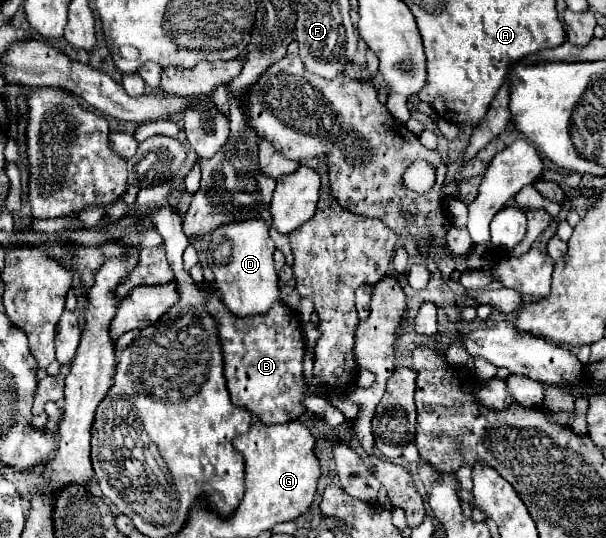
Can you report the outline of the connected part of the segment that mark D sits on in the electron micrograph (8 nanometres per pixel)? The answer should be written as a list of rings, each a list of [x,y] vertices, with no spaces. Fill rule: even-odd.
[[[256,218],[236,224],[222,224],[210,234],[206,250],[208,266],[216,276],[216,290],[222,294],[222,302],[236,316],[244,318],[260,314],[280,300],[278,276],[274,270],[274,244],[270,238],[270,224]]]

